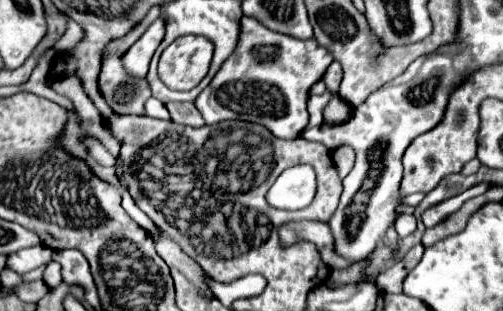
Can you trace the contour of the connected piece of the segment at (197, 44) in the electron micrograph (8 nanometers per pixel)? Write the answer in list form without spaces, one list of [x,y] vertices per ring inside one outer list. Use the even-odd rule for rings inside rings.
[[[181,36],[159,58],[159,78],[171,90],[191,90],[209,70],[213,42],[205,36]]]

